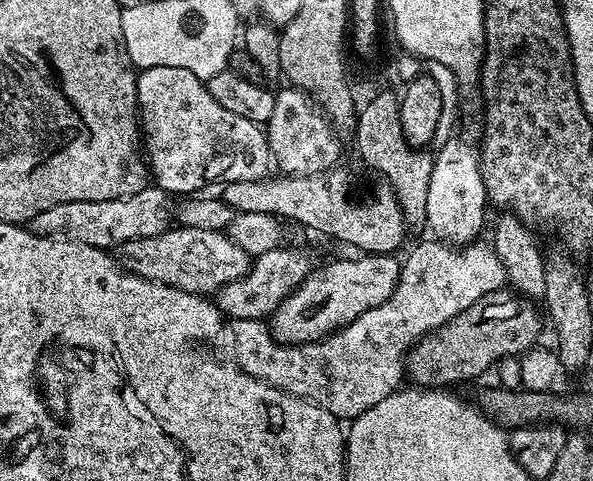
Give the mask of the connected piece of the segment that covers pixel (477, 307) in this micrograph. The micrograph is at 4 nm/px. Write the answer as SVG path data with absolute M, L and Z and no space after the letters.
M505 292L490 293L481 301L471 303L467 311L459 311L455 319L416 341L405 358L408 380L413 380L410 382L417 387L457 387L453 385L483 376L503 358L517 357L536 346L542 340L542 310L537 310L528 297Z

